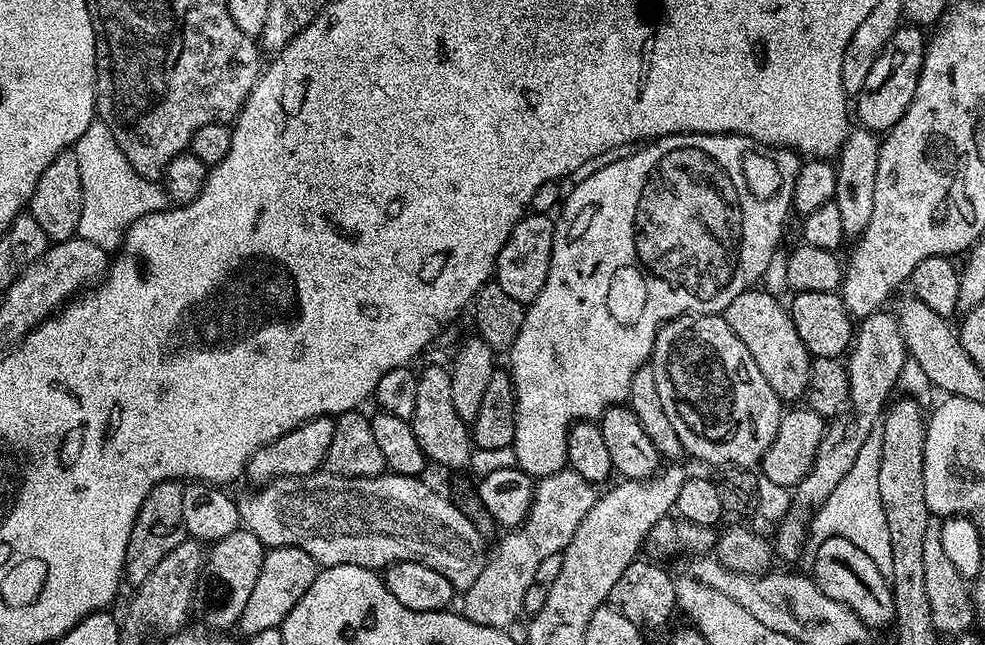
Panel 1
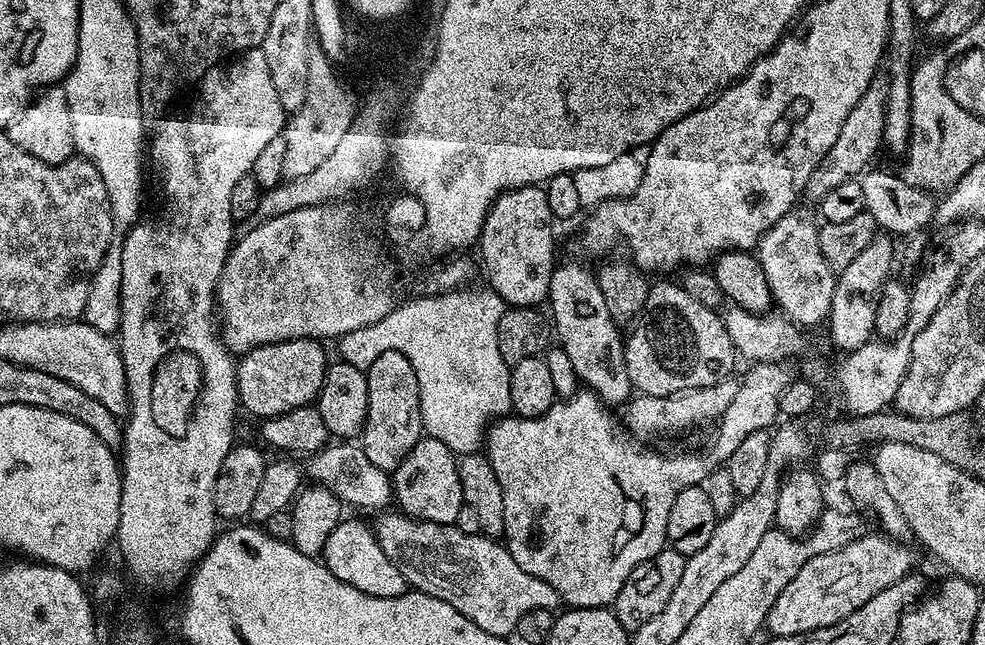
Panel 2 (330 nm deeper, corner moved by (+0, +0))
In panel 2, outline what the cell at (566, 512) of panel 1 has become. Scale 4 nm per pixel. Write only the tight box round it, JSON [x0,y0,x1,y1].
[626,378,739,442]

